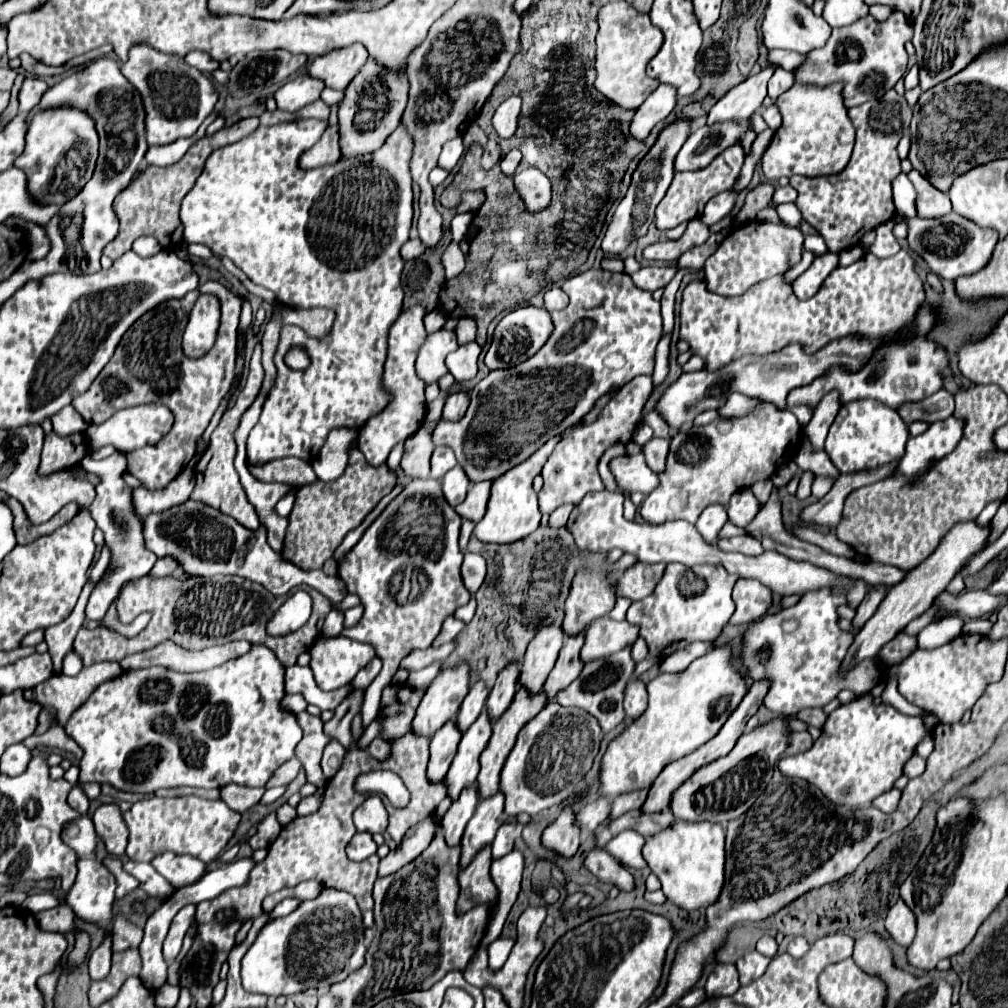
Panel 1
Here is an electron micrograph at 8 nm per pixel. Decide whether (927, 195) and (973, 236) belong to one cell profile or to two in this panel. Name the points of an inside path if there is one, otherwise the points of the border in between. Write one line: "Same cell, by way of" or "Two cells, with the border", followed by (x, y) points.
Two cells, with the border (920, 218), (941, 218), (942, 216), (946, 216), (946, 214), (949, 214), (952, 211)

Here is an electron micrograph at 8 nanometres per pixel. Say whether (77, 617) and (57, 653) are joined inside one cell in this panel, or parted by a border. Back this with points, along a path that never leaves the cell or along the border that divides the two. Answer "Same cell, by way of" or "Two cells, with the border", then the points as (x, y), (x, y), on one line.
Same cell, by way of (69, 636)

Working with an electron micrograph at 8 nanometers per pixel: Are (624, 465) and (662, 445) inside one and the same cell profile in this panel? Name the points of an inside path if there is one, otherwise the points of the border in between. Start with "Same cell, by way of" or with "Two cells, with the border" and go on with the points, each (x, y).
Two cells, with the border (642, 446), (642, 454), (645, 458), (646, 464), (655, 473), (657, 473)

